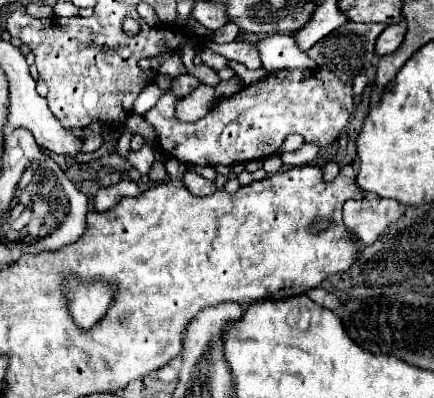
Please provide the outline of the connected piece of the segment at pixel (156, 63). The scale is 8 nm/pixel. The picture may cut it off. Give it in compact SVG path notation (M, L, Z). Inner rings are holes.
M177 50L167 52L167 54L159 54L159 56L153 56L153 58L145 58L145 60L139 62L139 66L141 66L141 70L153 70L157 74L167 74L167 76L173 76L173 78L187 74L187 68L183 66Z

